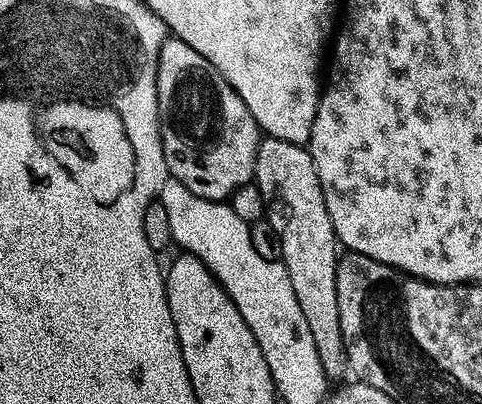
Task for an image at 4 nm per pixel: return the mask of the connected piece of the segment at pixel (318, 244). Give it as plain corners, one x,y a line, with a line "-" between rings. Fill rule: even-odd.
261,137
260,147
256,153
254,184
262,194
266,221
274,224
274,232
278,232
278,240
282,240
280,261
290,276
290,285
294,288
298,305
302,307
302,316
306,316
306,324
310,324
310,334
314,336
314,348
318,348
324,374
328,379
336,380
349,373
346,339
342,336
338,320
336,291
338,239
334,232
334,224
330,224
330,212
326,212
326,200
322,196
322,184
318,184
318,172
314,172
314,160
304,146
290,144
277,138

